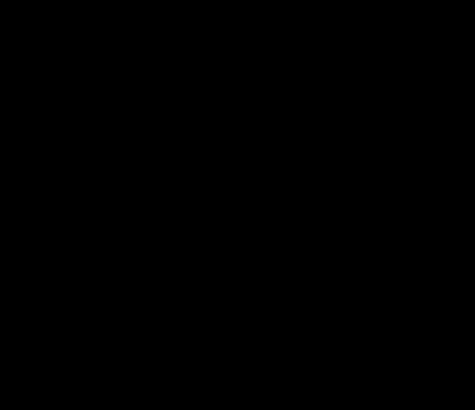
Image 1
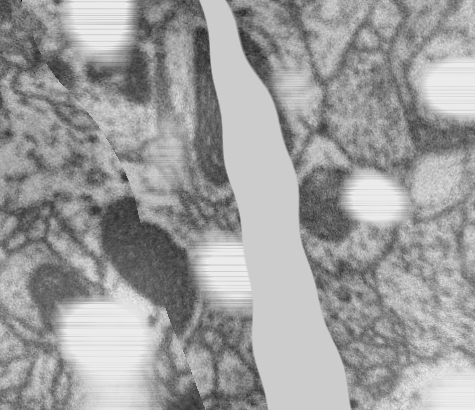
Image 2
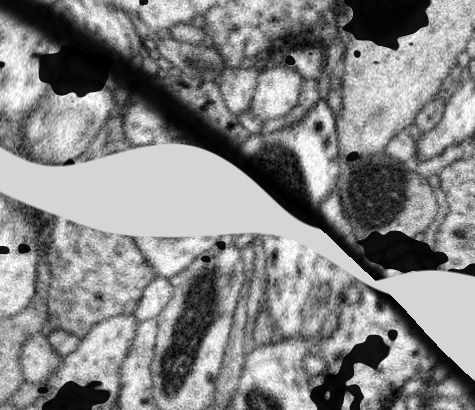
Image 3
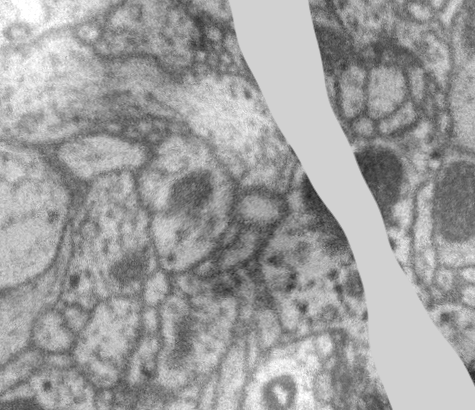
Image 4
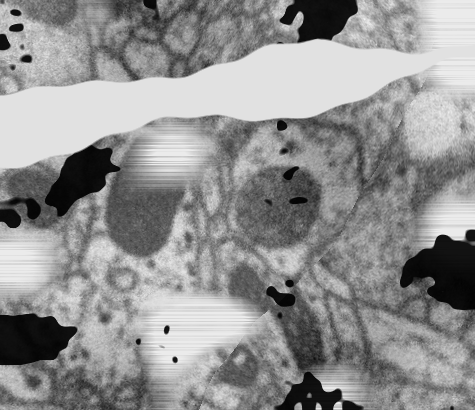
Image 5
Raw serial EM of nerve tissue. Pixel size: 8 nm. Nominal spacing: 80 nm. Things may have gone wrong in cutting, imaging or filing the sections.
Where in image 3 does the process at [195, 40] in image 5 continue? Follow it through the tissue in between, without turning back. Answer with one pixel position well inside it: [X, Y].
[236, 84]

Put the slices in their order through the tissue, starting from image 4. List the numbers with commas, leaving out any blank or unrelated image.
4, 3, 2, 5

